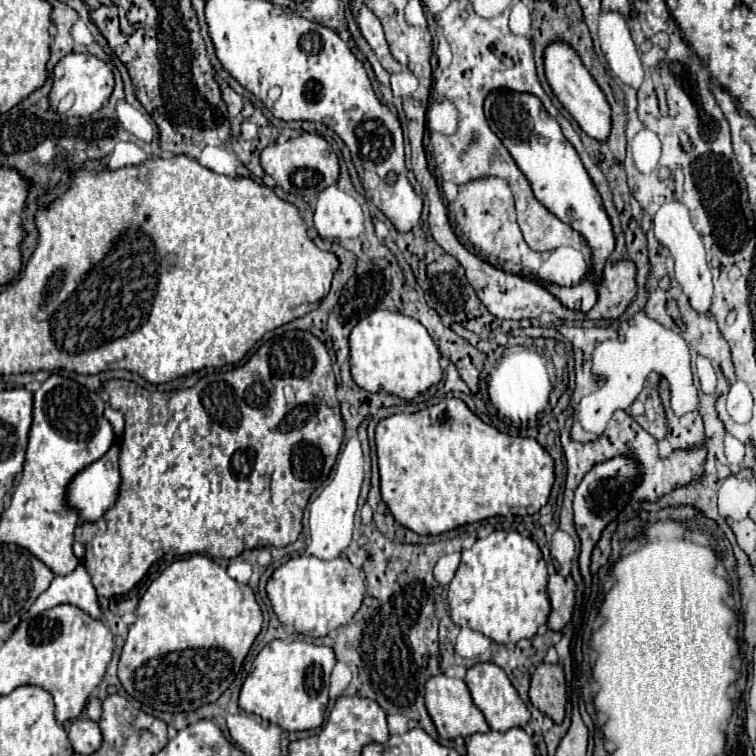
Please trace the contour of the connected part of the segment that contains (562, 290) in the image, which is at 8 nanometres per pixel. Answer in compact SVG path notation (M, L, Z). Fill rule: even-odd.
M590 279L580 283L578 287L556 287L556 285L546 285L546 289L566 307L572 311L582 311L588 313L594 303L596 303L596 289Z

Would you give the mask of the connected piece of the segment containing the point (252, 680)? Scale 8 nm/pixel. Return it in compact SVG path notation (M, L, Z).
M272 641L252 663L252 671L240 689L240 709L280 725L286 731L316 729L324 721L334 663L334 651L326 645L306 641Z

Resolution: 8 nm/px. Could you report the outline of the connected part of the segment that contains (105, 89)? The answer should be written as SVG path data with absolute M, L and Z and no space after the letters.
M90 53L68 55L68 57L60 59L60 63L54 69L54 87L50 91L50 105L52 105L52 109L56 109L58 103L66 97L66 93L74 93L76 101L66 115L68 117L86 117L86 115L96 113L110 99L112 91L114 91L114 73L102 59L98 59Z

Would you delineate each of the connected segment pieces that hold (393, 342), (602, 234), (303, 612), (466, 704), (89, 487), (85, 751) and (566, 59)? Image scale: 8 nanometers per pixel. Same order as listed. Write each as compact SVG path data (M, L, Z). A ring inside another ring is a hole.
M374 311L352 329L350 367L352 379L358 387L370 393L386 391L406 401L442 381L440 353L426 327L412 317L392 311Z
M510 89L492 91L484 101L484 113L490 129L498 135L520 171L530 181L536 199L560 221L566 221L574 231L582 233L584 239L588 239L588 245L592 251L596 251L594 265L598 265L600 271L600 263L606 261L616 245L612 223L604 211L598 189L586 173L576 149L564 137L558 121L548 115L538 97Z
M302 555L280 565L268 579L266 591L282 625L306 637L326 637L336 627L352 621L366 595L366 583L362 571L346 557L322 561L314 555Z
M436 675L426 683L426 707L428 713L438 729L442 739L456 739L456 737L470 737L474 733L488 733L490 727L482 715L482 711L474 705L470 691L462 679L452 679L446 675Z
M114 443L104 457L100 457L92 465L84 467L70 481L70 485L66 489L66 505L78 511L80 523L94 523L94 521L102 519L104 513L116 503L118 493L120 493L120 483L122 483L120 467L118 467L118 457L120 457L120 447L118 447L118 443Z
M88 717L72 721L72 727L68 731L68 737L72 741L72 747L80 755L92 755L102 745L102 731L100 725Z
M552 43L552 47L544 51L544 69L546 69L546 79L554 95L564 105L564 109L576 119L580 129L596 141L606 141L612 131L612 109L602 89L598 87L598 83L592 79L588 69L582 65L576 51L572 51L570 47L564 47L564 43Z

